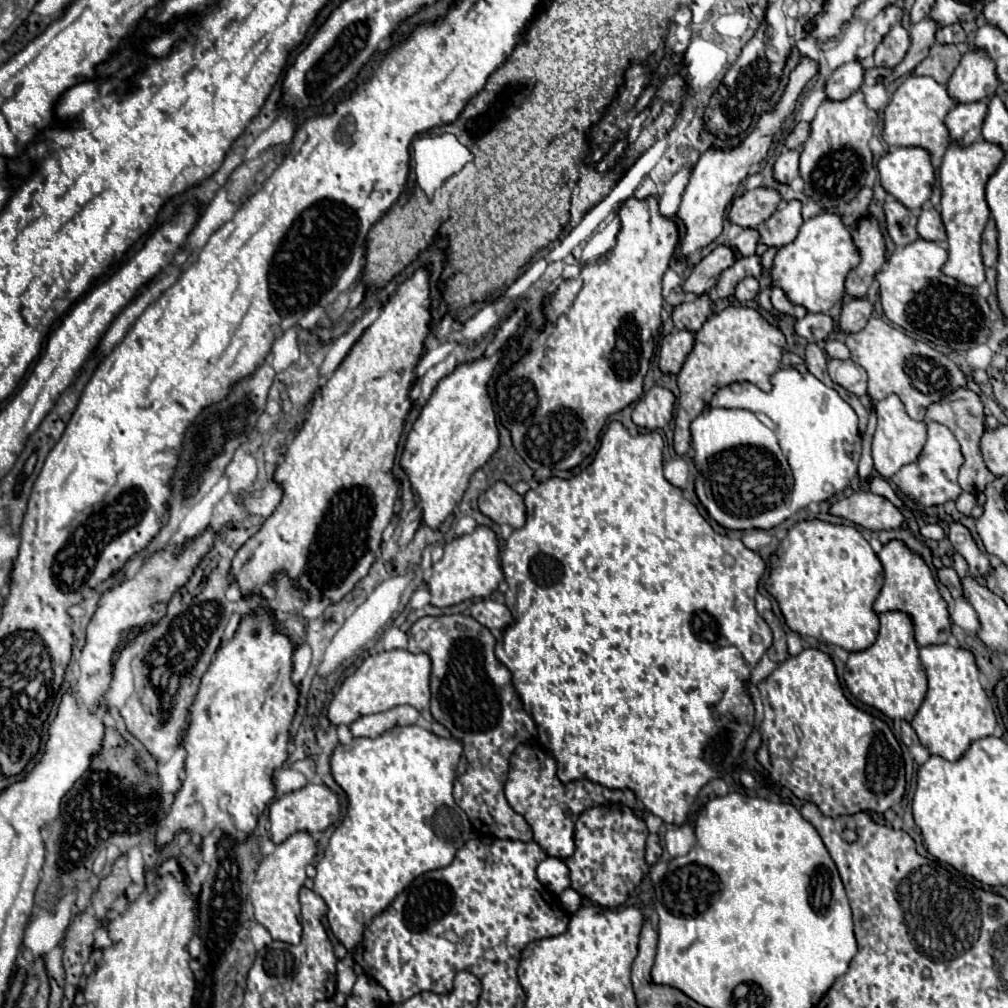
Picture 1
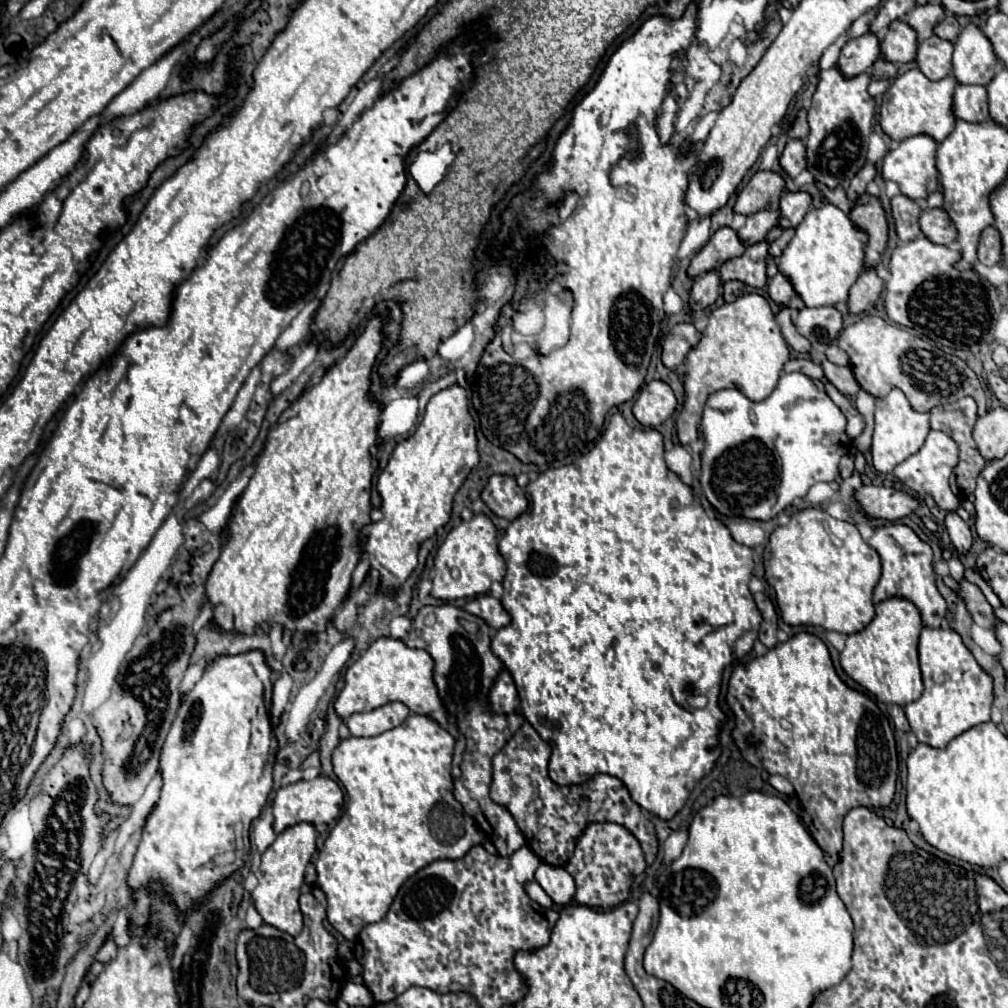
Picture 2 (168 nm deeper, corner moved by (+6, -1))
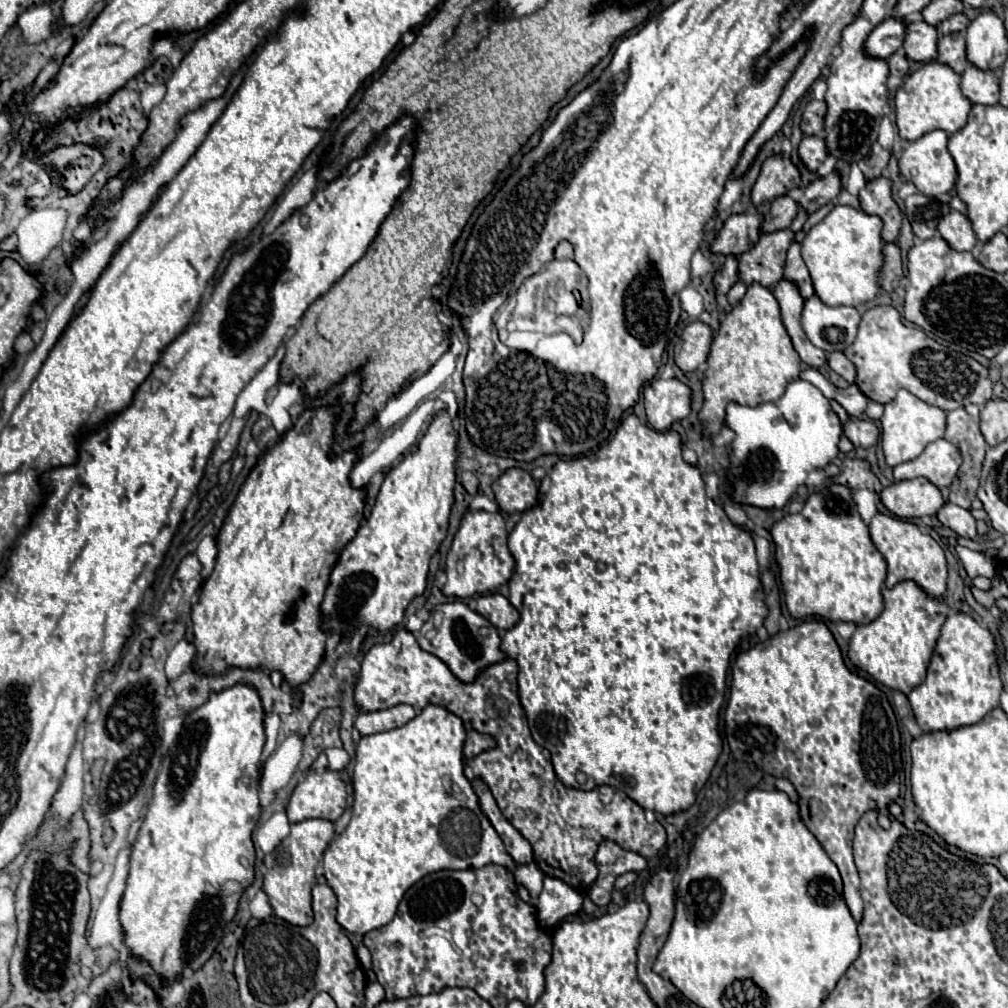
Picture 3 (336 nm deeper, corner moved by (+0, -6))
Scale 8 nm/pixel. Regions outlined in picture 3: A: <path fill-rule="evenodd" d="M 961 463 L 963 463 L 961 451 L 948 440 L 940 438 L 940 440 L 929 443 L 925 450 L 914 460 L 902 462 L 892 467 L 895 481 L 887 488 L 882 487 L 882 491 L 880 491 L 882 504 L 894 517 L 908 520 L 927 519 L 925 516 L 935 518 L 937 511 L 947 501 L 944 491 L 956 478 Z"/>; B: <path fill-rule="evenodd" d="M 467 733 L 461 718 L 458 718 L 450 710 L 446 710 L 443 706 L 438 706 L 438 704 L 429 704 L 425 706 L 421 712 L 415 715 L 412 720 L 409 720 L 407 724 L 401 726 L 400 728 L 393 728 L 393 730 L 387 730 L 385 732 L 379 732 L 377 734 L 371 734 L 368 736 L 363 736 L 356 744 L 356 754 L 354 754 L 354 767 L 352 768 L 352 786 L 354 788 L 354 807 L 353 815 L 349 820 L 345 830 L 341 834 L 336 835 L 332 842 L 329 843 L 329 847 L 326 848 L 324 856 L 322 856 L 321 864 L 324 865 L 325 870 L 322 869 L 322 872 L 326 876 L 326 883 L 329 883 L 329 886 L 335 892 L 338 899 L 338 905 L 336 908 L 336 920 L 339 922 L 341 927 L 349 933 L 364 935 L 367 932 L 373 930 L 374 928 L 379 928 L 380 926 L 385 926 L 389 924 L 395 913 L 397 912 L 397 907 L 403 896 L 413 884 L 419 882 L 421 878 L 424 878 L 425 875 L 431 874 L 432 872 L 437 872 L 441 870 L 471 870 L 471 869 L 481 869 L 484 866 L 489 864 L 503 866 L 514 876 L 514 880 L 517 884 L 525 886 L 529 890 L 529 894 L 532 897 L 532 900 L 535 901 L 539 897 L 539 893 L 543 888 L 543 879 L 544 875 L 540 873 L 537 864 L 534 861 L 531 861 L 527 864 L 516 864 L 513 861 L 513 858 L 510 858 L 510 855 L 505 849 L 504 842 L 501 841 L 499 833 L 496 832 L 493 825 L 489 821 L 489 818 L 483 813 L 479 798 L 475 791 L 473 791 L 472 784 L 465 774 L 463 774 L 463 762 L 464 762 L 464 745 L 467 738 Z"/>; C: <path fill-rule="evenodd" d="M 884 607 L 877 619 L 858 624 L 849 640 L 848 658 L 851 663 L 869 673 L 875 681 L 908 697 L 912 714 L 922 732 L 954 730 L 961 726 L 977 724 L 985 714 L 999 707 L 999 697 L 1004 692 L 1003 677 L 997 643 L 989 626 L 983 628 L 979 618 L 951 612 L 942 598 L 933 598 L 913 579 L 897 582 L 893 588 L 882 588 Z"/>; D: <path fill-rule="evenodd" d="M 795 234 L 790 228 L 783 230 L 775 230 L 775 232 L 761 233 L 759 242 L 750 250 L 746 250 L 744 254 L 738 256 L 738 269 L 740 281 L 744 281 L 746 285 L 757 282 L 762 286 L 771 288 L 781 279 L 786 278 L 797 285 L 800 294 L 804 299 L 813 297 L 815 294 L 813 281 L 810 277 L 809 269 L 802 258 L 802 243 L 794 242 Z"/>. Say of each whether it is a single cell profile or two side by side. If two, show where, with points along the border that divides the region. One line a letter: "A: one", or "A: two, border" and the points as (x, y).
A: two, border (895, 481), (924, 476), (944, 490)
B: one
C: two, border (951, 612), (940, 627), (924, 678), (907, 696)
D: two, border (792, 240), (785, 253), (784, 276)

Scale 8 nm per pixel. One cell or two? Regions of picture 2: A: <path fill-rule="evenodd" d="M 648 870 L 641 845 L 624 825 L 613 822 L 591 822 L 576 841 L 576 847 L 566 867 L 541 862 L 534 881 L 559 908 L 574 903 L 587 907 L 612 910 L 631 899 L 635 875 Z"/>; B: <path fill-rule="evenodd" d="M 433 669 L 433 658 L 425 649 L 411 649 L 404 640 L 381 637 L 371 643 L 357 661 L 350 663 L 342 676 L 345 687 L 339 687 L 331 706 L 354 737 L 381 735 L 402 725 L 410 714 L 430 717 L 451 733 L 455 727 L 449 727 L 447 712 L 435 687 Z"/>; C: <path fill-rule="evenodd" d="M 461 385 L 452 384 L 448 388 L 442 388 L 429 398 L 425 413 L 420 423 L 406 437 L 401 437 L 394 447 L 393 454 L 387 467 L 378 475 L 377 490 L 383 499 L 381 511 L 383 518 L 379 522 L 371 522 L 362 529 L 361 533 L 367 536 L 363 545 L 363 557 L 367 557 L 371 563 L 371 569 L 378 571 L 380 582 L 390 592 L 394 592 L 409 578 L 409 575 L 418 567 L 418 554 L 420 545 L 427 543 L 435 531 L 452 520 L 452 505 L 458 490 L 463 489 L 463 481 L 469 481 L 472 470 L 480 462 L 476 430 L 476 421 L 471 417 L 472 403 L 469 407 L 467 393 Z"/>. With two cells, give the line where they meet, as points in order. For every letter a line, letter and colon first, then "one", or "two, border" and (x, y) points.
A: two, border (564, 867), (574, 881), (573, 902)
B: two, border (410, 713), (402, 702), (392, 701), (371, 710), (354, 712), (344, 720)
C: one

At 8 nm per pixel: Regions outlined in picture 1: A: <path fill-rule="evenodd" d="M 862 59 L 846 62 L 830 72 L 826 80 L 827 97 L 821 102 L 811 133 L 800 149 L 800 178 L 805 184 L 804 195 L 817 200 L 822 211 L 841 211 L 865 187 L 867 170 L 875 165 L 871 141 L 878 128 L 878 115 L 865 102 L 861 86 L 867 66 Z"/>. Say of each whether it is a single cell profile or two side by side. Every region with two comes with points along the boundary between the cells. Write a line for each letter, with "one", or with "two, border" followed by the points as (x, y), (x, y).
A: two, border (860, 89), (843, 99), (827, 97)

